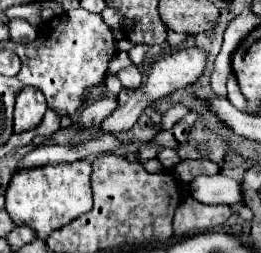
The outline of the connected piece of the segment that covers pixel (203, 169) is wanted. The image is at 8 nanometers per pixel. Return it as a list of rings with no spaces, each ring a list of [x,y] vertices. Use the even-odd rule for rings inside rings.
[[[183,160],[175,166],[175,174],[181,182],[191,182],[199,174],[217,174],[219,166],[211,160]]]

